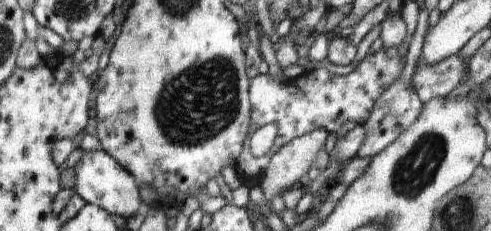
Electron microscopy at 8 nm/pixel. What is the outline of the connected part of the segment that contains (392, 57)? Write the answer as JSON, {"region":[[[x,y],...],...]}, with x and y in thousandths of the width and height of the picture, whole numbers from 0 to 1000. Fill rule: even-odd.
{"region":[[[776,203],[764,234],[747,234],[735,268],[729,273],[725,299],[705,325],[690,333],[688,320],[672,320],[664,294],[623,303],[609,333],[578,346],[578,355],[562,355],[548,320],[523,325],[507,346],[507,429],[511,442],[509,571],[495,615],[491,675],[477,701],[479,736],[493,784],[517,788],[534,779],[536,745],[542,736],[550,684],[574,641],[585,615],[597,597],[625,584],[644,558],[666,563],[668,576],[686,576],[703,528],[729,528],[729,541],[741,537],[743,519],[754,502],[754,476],[760,472],[762,446],[770,420],[815,329],[821,290],[823,247],[815,242],[813,216],[802,208]],[[542,537],[562,537],[564,589],[554,636],[538,675],[517,680],[509,658],[509,589],[523,554],[534,554]]]}

